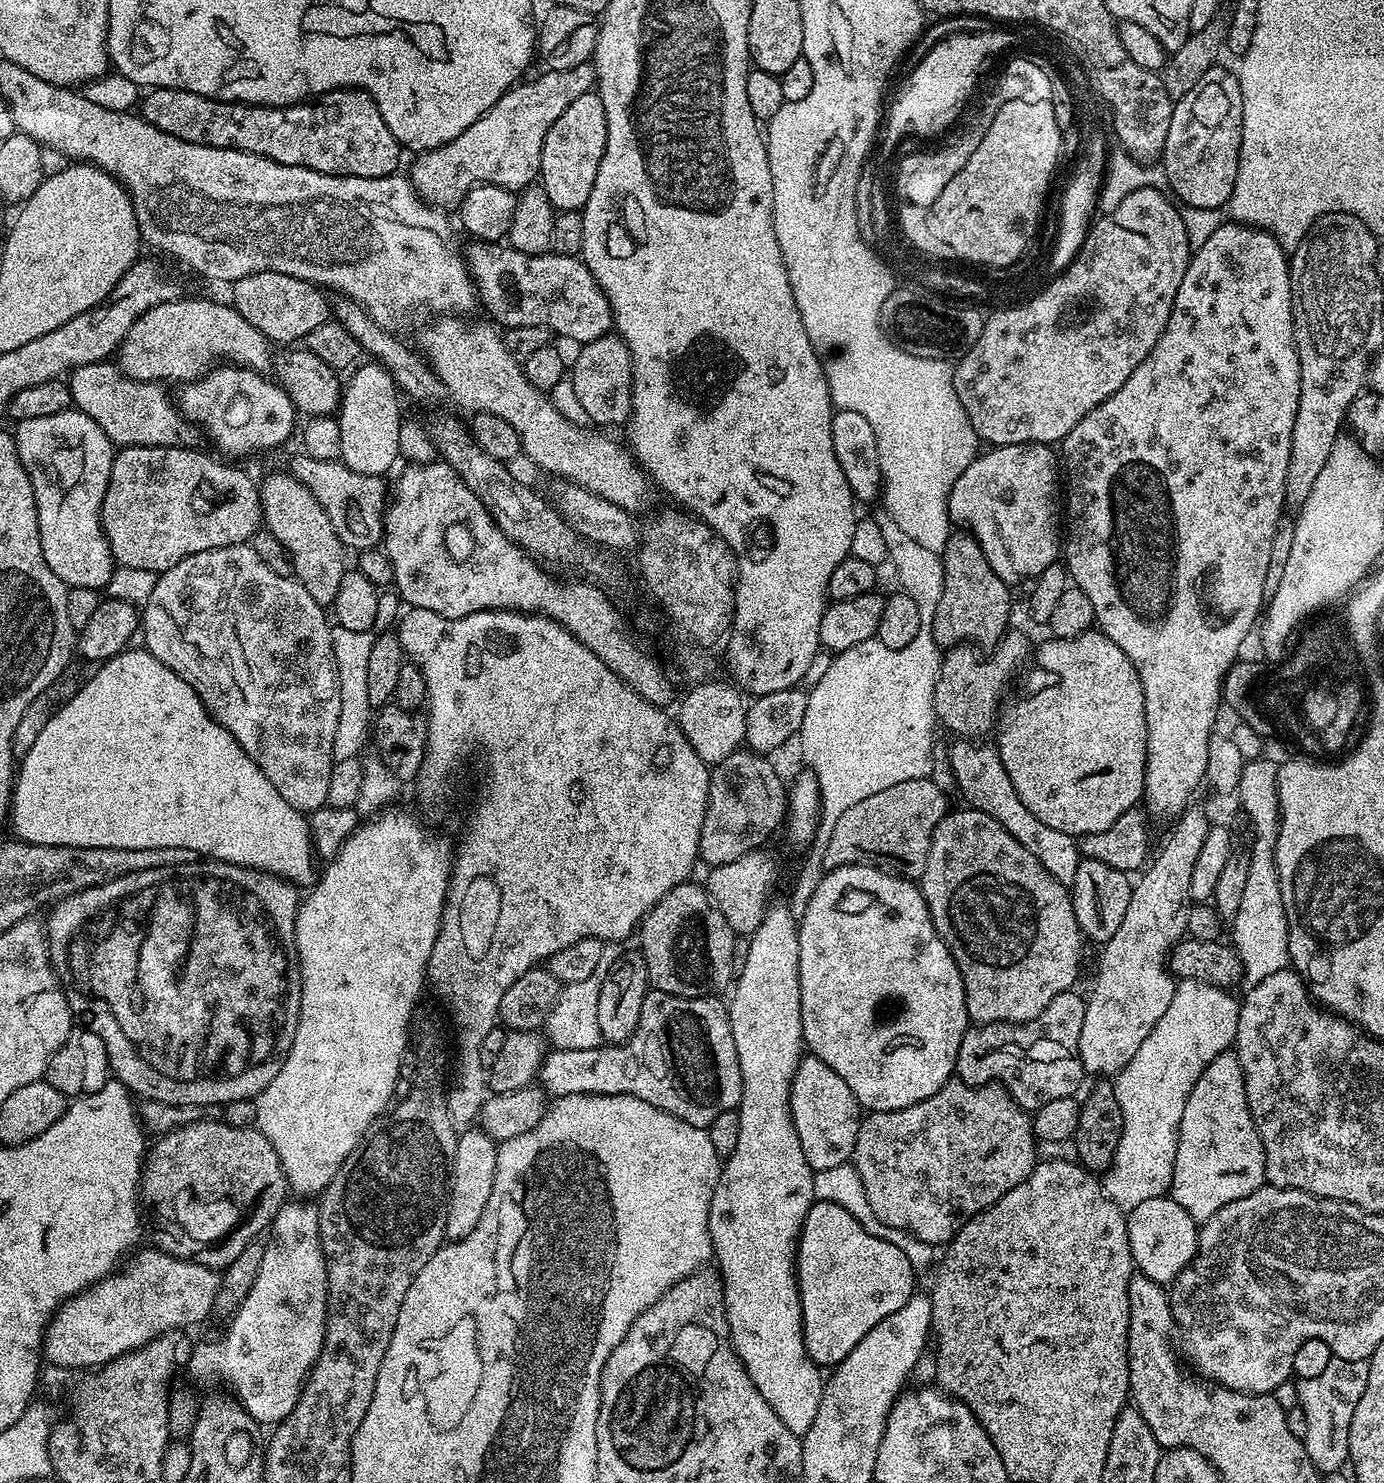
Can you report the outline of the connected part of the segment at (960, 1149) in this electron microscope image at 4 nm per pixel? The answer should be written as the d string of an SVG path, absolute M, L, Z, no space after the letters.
M953 1078L942 1086L942 1090L938 1090L938 1094L930 1094L930 1098L914 1106L906 1106L897 1112L868 1112L858 1126L858 1138L852 1151L851 1163L856 1165L860 1175L868 1211L875 1219L876 1216L880 1219L879 1223L883 1227L897 1228L907 1232L915 1240L921 1240L933 1246L944 1246L949 1240L953 1240L958 1230L962 1230L962 1226L966 1226L966 1222L973 1220L980 1212L985 1212L990 1205L998 1202L998 1198L1002 1198L1002 1194L1014 1190L1014 1186L1018 1186L1032 1173L1038 1163L1038 1141L1036 1135L1032 1133L1029 1113L1016 1105L1007 1088L997 1083L977 1086L962 1082L959 1078Z

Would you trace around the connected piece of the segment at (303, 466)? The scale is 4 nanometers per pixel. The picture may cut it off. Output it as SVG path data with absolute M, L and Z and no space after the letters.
M303 454L290 467L290 474L318 498L322 510L326 510L326 518L330 518L330 526L344 543L345 549L363 550L377 547L384 539L384 513L386 511L386 492L380 476L367 476L355 473L340 460L322 462Z

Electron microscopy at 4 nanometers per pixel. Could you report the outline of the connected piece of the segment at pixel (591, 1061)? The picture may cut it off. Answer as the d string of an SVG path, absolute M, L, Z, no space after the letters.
M649 990L642 1002L642 1014L638 1022L638 1030L634 1030L634 1034L626 1043L587 1048L586 1050L556 1048L549 1051L540 1067L538 1084L552 1098L558 1096L633 1096L642 1102L650 1102L650 1106L660 1108L662 1111L671 1114L671 1116L677 1116L678 1119L685 1120L686 1123L692 1124L695 1128L707 1129L708 1124L714 1122L714 1118L718 1118L718 1114L731 1112L739 1105L740 1095L742 1094L742 1070L738 1066L738 1050L734 1046L734 1034L728 1021L728 1010L723 1003L720 1005L716 998L712 996L672 996L669 992Z

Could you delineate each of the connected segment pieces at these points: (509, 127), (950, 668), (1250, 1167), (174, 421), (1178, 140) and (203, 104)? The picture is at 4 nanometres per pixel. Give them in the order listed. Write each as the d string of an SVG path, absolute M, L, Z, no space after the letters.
M591 63L579 64L570 70L544 70L529 84L517 83L486 114L482 114L458 138L437 148L419 153L412 164L412 189L425 204L441 210L455 209L471 188L493 184L523 190L539 177L542 142L562 110L582 94L596 88L596 69Z
M1009 630L1000 638L999 644L991 649L989 656L980 656L975 647L972 646L952 646L943 653L940 661L940 673L936 679L936 693L932 707L934 715L941 725L945 724L955 735L960 738L976 738L972 736L984 736L988 731L993 731L998 720L998 713L1001 711L1000 695L1004 692L1004 687L1008 684L1008 679L1015 674L1016 668L1024 664L1024 659L1029 659L1028 640L1020 632Z
M1226 1051L1214 1058L1206 1070L1202 1070L1198 1082L1194 1082L1194 1090L1190 1090L1190 1098L1186 1098L1180 1131L1176 1134L1176 1161L1170 1195L1174 1202L1178 1202L1178 1206L1182 1206L1182 1210L1186 1210L1186 1214L1190 1214L1190 1218L1203 1222L1218 1214L1222 1206L1238 1198L1246 1198L1246 1194L1254 1194L1254 1190L1258 1190L1264 1183L1264 1147L1246 1102L1242 1066L1235 1054Z
M115 363L87 364L71 373L67 381L73 405L84 412L120 448L196 448L197 425L188 423L161 385L125 376Z
M1214 66L1210 70L1206 70L1206 74L1202 74L1202 78L1198 78L1198 82L1194 82L1194 90L1190 90L1172 105L1172 117L1170 118L1170 130L1166 134L1166 146L1162 157L1162 169L1167 187L1172 187L1176 191L1175 199L1181 205L1189 208L1217 208L1223 209L1228 203L1230 194L1234 190L1234 182L1238 172L1238 158L1240 157L1240 127L1244 119L1242 118L1242 94L1240 93L1240 81L1235 71L1227 72L1221 66Z
M154 88L143 97L139 115L147 124L191 144L205 144L211 148L236 148L270 158L286 166L302 166L331 176L357 176L358 178L382 178L393 175L400 164L402 145L390 134L386 118L378 114L374 98L358 88L342 88L311 102L290 104L287 108L266 108L262 104L241 104L230 100L207 100L193 92L181 92L175 88Z

